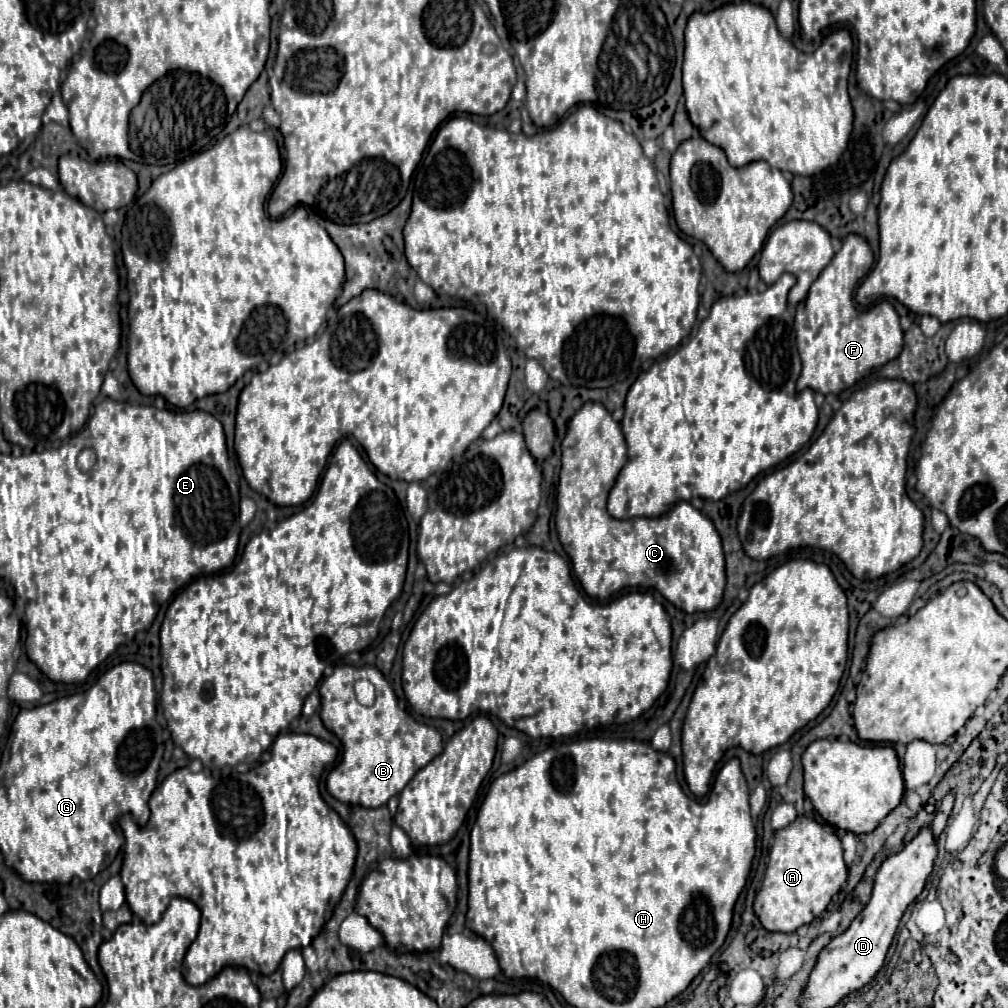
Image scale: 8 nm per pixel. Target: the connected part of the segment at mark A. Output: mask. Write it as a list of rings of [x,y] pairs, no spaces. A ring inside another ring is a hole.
[[[798,815],[788,827],[778,829],[774,833],[774,845],[770,849],[770,859],[768,859],[768,867],[766,867],[766,873],[762,879],[762,887],[754,899],[754,913],[758,915],[764,929],[792,933],[800,925],[808,925],[816,917],[822,915],[822,911],[828,907],[832,895],[836,895],[842,889],[842,885],[846,883],[846,877],[848,877],[848,869],[842,859],[840,839],[834,833],[828,833],[814,819],[810,819],[806,815]]]

